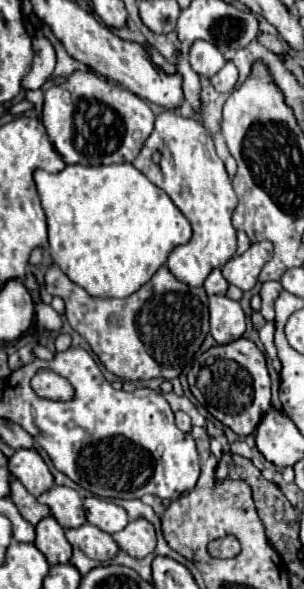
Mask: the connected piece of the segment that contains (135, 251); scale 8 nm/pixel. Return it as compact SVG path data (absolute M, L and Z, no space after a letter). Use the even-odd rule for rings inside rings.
M109 164L109 166L65 166L65 170L51 174L47 170L35 170L33 174L41 206L47 216L49 250L53 262L65 272L65 276L97 298L125 298L137 292L141 284L149 282L153 272L165 264L169 252L177 244L185 244L191 238L191 224L173 204L173 200L151 180L139 172L133 164Z

